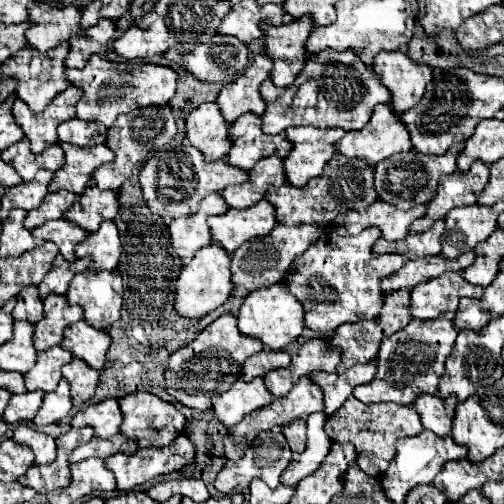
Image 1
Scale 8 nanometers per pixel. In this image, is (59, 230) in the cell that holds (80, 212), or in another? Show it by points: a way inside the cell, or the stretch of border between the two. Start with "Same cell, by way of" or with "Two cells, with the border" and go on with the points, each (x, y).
Two cells, with the border (63, 218), (66, 222), (74, 223), (75, 225), (78, 225), (80, 228), (83, 228), (85, 231), (88, 231), (90, 234)

